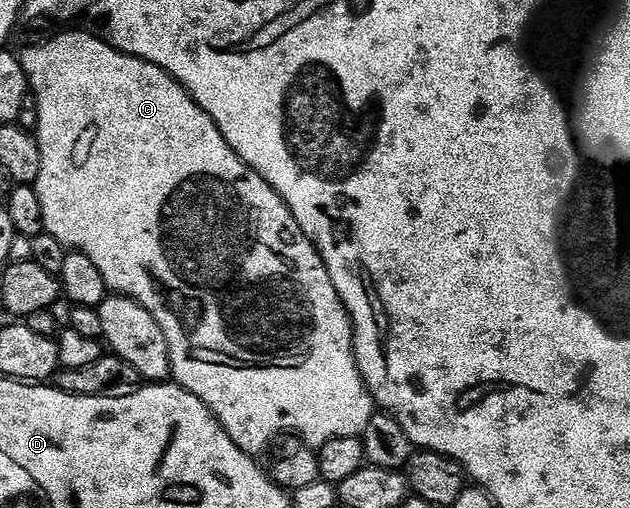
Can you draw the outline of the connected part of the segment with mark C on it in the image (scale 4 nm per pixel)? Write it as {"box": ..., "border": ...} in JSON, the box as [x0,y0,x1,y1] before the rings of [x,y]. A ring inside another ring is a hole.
{"box":[19,28,375,455],"border":[[[76,28],[54,33],[46,38],[44,42],[26,45],[24,49],[25,51],[20,51],[19,57],[23,64],[23,72],[29,77],[29,89],[32,97],[37,100],[35,115],[37,130],[35,129],[35,137],[39,144],[41,163],[39,164],[39,176],[35,183],[35,189],[39,196],[39,204],[43,204],[45,233],[55,236],[55,240],[59,240],[59,244],[65,247],[66,251],[87,256],[87,260],[91,260],[91,264],[95,264],[95,268],[99,268],[99,276],[103,276],[106,287],[112,293],[122,294],[124,298],[133,298],[147,312],[151,312],[151,316],[155,316],[155,324],[159,324],[159,328],[163,328],[163,336],[167,336],[167,348],[169,349],[171,368],[173,369],[172,377],[175,379],[176,385],[182,386],[187,392],[191,392],[195,396],[199,396],[199,400],[203,400],[205,407],[217,417],[217,423],[224,428],[227,436],[231,436],[233,443],[244,454],[260,455],[259,452],[265,445],[266,449],[274,439],[286,432],[296,436],[310,448],[320,448],[327,440],[339,436],[361,435],[375,412],[375,403],[373,397],[369,395],[369,389],[365,387],[365,382],[357,368],[357,358],[353,354],[353,322],[349,318],[349,313],[345,311],[345,305],[342,304],[340,296],[335,292],[335,284],[331,284],[331,276],[327,272],[321,254],[317,251],[313,241],[303,232],[303,228],[299,228],[291,208],[287,208],[287,204],[279,196],[279,192],[275,192],[275,188],[271,188],[271,184],[267,184],[267,180],[263,180],[263,176],[256,174],[246,162],[239,160],[239,156],[231,148],[231,144],[227,144],[227,140],[223,140],[223,136],[219,132],[219,128],[211,120],[211,116],[207,116],[207,112],[203,112],[203,108],[196,106],[189,93],[170,74],[163,72],[163,68],[139,60],[135,56],[127,56],[115,49],[114,46],[108,46],[105,41],[95,37],[94,34],[86,34],[84,30]]]}

